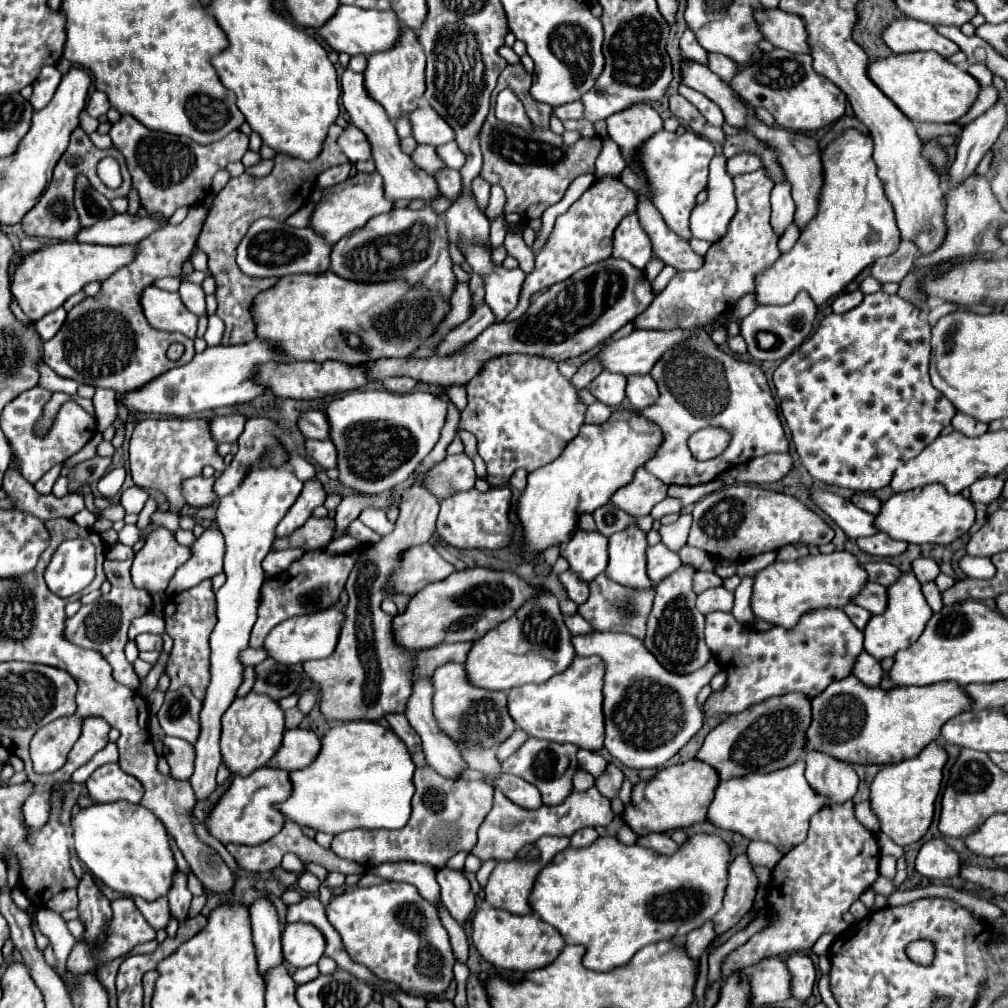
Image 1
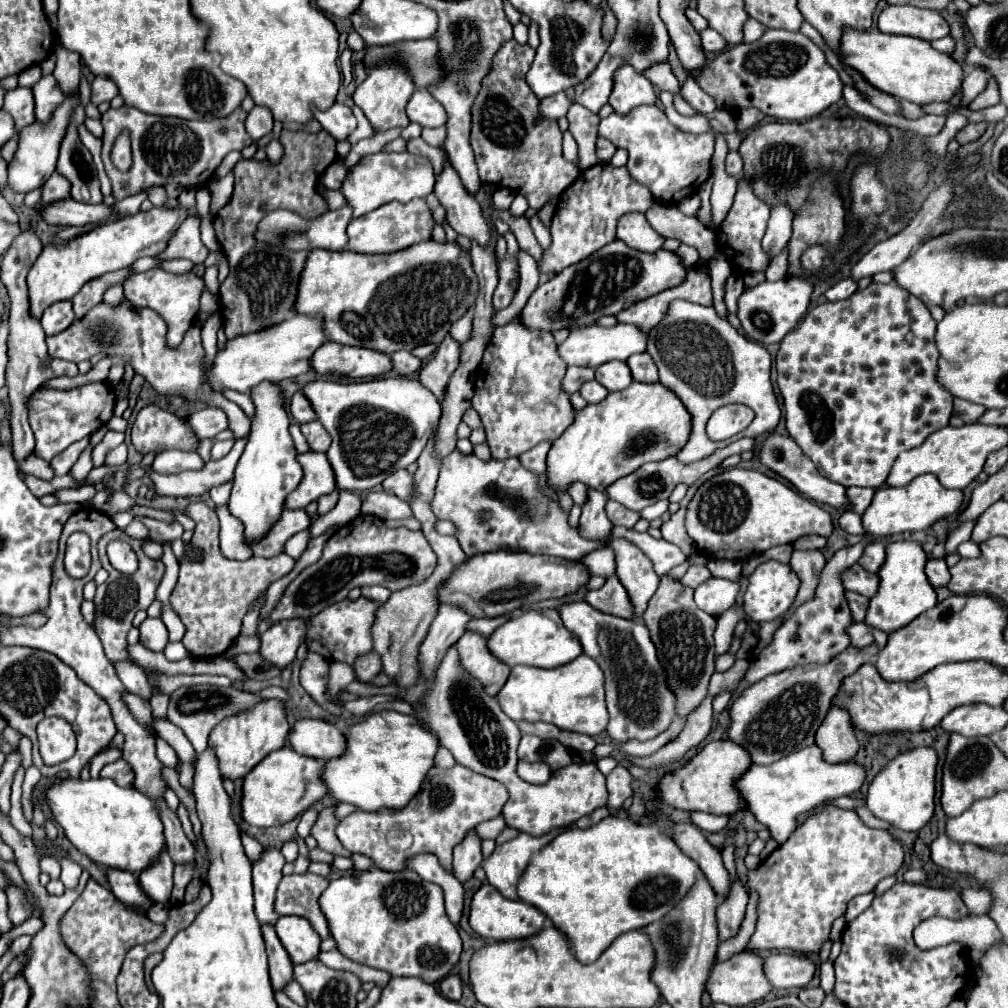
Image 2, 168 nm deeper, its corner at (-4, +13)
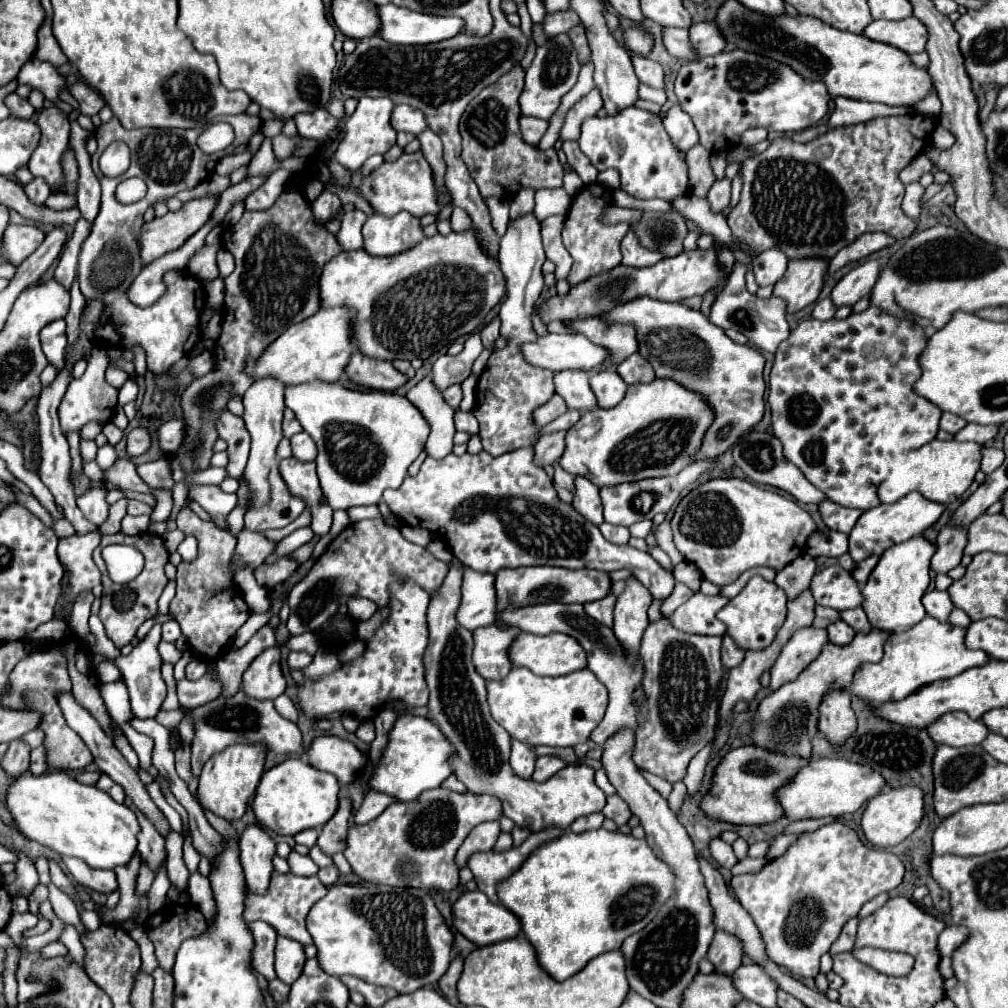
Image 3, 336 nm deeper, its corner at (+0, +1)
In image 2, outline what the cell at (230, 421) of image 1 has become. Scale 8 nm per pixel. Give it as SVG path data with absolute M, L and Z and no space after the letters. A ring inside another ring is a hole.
M204 408L186 418L196 438L214 438L218 432L228 428L228 418L218 408Z

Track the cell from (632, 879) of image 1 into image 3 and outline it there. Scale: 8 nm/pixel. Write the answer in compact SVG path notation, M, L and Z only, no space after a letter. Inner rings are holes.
M598 828L582 834L564 834L552 844L538 848L538 852L532 852L528 864L524 864L512 880L500 884L498 896L500 904L520 918L526 938L538 952L540 966L552 974L552 978L566 980L578 974L592 958L616 950L624 938L646 928L666 900L674 896L674 882L676 876L672 868L652 852L644 838L638 840L632 834Z

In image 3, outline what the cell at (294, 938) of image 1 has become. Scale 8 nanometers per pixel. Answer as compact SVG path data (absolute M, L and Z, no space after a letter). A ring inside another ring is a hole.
M278 936L276 940L276 976L286 982L292 984L306 962L306 954L304 954L304 946L292 938L286 936Z

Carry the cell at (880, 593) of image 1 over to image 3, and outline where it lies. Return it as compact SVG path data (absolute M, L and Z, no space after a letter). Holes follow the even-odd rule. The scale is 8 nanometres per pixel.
M830 566L820 570L812 578L810 588L816 604L820 606L850 610L850 608L862 606L864 602L858 582L852 578L850 572L846 572L840 566Z

